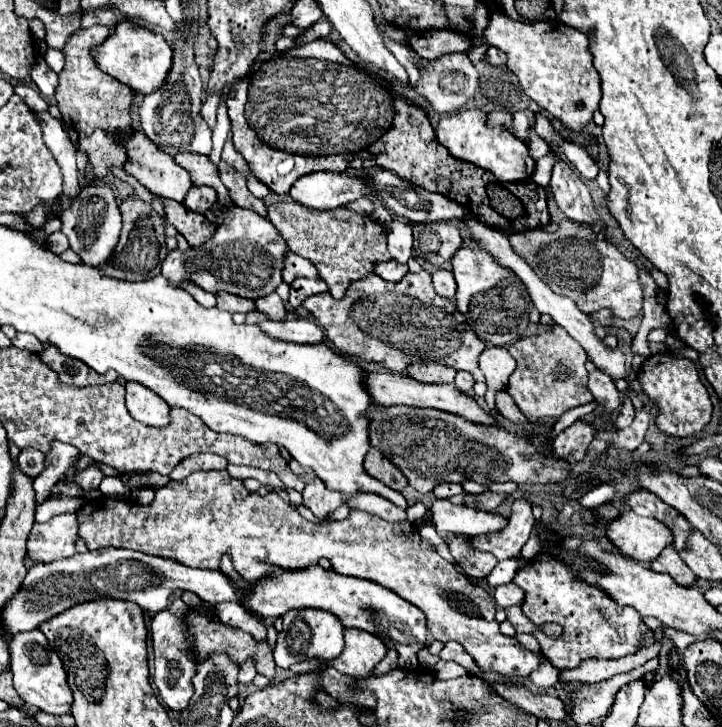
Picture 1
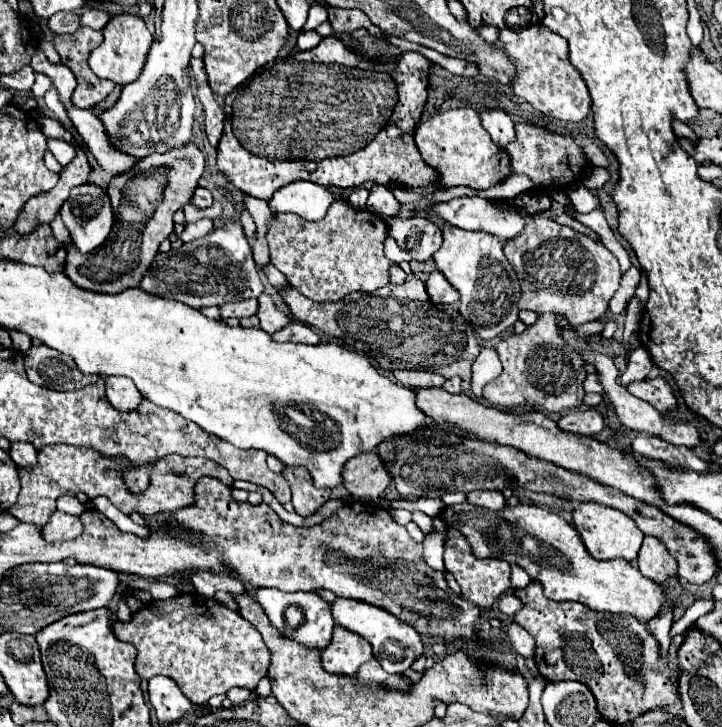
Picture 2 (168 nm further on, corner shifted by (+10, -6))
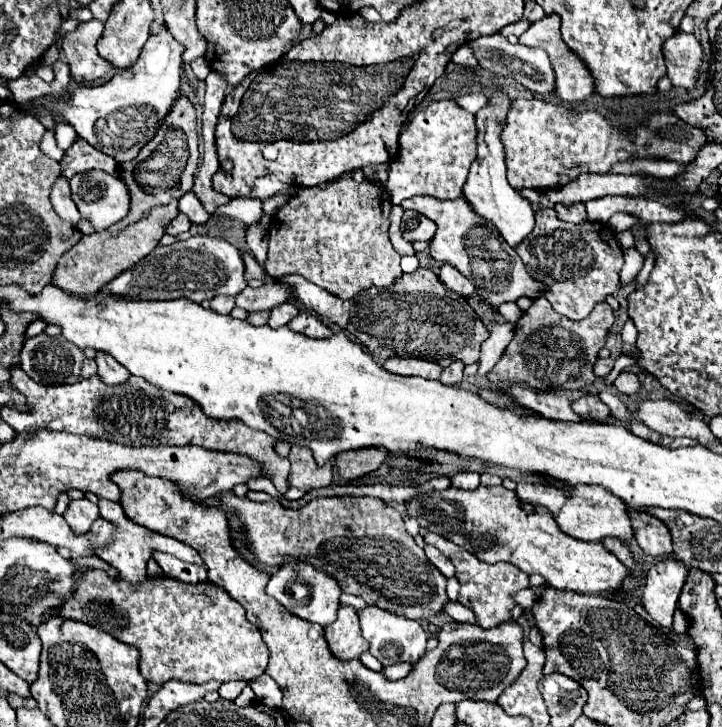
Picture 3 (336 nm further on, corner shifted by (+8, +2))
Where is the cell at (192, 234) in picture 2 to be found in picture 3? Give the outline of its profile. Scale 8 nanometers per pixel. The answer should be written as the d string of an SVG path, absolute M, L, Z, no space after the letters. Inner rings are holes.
M238 197L238 199L230 199L230 203L220 207L216 211L216 217L220 217L220 215L230 215L230 217L250 225L250 223L254 223L256 219L260 219L264 215L264 209L262 209L262 201L260 199Z

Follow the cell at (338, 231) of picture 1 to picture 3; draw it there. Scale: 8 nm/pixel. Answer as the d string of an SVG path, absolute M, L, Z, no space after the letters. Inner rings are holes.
M342 175L340 179L334 179L326 185L298 189L292 199L272 217L272 225L268 229L270 247L264 271L272 279L280 279L284 275L302 275L306 281L326 289L340 299L352 299L370 287L390 287L402 275L400 255L394 251L388 239L390 207L392 201L384 187L368 179L356 183L350 175Z

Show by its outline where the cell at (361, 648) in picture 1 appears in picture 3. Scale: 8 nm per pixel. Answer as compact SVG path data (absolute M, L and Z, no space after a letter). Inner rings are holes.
M342 605L338 609L338 617L326 629L326 641L330 651L338 659L358 659L362 651L368 649L368 641L362 637L356 609L350 605Z

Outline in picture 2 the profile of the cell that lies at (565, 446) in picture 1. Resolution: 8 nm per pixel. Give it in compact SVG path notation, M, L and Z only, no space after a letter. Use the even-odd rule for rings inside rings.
M596 409L572 411L558 421L558 427L562 427L562 431L570 431L576 435L592 435L594 437L602 431L604 419Z

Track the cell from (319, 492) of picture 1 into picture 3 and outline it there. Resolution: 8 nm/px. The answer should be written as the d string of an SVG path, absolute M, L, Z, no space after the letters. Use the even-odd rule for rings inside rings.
M292 445L288 455L292 469L288 475L290 487L328 487L332 485L332 463L326 463L324 467L316 465L312 451L308 447Z

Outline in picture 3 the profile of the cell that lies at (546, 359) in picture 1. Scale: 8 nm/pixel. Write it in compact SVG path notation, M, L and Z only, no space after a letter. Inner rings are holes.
M540 297L516 323L516 335L506 347L502 359L488 373L492 383L522 383L536 391L576 391L588 387L596 375L592 371L598 351L614 323L614 311L604 301L582 321L572 321L552 309L548 299Z

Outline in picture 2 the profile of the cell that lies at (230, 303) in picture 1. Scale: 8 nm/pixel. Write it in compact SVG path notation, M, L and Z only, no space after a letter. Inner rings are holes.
M246 299L246 301L238 301L238 303L226 303L220 307L220 319L228 319L228 317L252 317L258 309L258 299Z

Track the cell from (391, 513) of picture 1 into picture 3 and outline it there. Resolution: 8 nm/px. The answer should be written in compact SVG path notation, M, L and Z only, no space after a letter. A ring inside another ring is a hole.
M250 479L250 481L248 481L248 487L250 487L252 491L264 491L264 493L270 493L270 495L276 497L276 499L282 497L282 495L276 491L276 487L272 485L270 479Z

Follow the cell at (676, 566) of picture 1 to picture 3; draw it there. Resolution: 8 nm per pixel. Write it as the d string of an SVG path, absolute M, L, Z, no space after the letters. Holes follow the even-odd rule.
M638 509L628 511L628 517L632 519L634 539L646 555L656 557L656 559L672 555L672 537L670 537L668 527L660 519Z

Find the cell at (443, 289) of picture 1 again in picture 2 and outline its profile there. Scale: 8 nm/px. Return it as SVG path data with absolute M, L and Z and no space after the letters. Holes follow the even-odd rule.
M434 271L428 275L426 291L430 295L430 301L434 303L456 303L460 297L458 291L446 281L446 277L440 271Z

